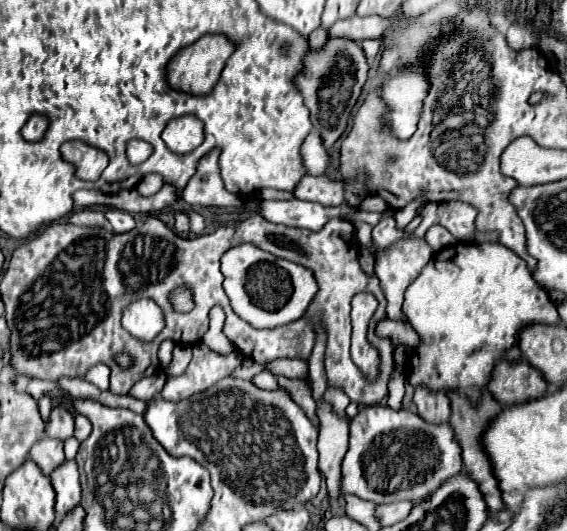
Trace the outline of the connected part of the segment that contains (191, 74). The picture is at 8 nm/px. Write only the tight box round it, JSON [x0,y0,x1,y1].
[167,35,233,95]

